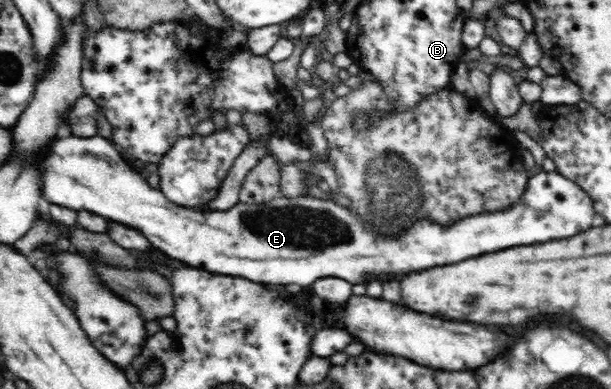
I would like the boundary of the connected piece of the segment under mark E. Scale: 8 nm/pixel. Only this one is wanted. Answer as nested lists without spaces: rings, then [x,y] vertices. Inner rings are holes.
[[[99,135],[57,138],[44,162],[45,201],[75,212],[89,211],[136,229],[147,237],[152,247],[188,266],[211,273],[233,273],[233,277],[245,277],[255,283],[269,281],[281,285],[311,285],[321,277],[341,277],[351,283],[367,283],[371,275],[401,275],[417,269],[429,269],[429,265],[449,265],[449,261],[461,261],[461,257],[477,257],[477,253],[493,253],[493,249],[509,249],[513,245],[531,245],[557,237],[573,237],[573,233],[589,229],[595,217],[593,201],[589,201],[589,195],[580,185],[560,173],[542,171],[530,173],[525,195],[507,211],[473,215],[469,219],[457,221],[449,229],[423,219],[401,237],[385,239],[371,233],[364,221],[351,210],[339,207],[333,200],[324,201],[310,196],[295,199],[281,196],[269,203],[257,205],[238,202],[231,209],[223,211],[177,206],[160,189],[149,186],[143,174],[131,170],[122,157],[111,141]]]

